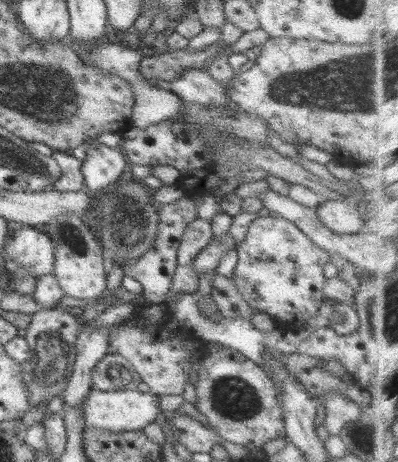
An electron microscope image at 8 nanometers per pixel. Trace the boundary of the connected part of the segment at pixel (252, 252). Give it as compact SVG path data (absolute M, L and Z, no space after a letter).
M279 216L254 218L244 241L238 244L236 249L238 263L232 274L232 280L234 280L234 284L236 284L244 301L248 302L252 309L272 317L276 329L284 331L307 327L310 318L317 314L321 303L325 301L325 295L322 291L326 280L323 267L332 262L330 255L312 243L312 240L291 221Z

